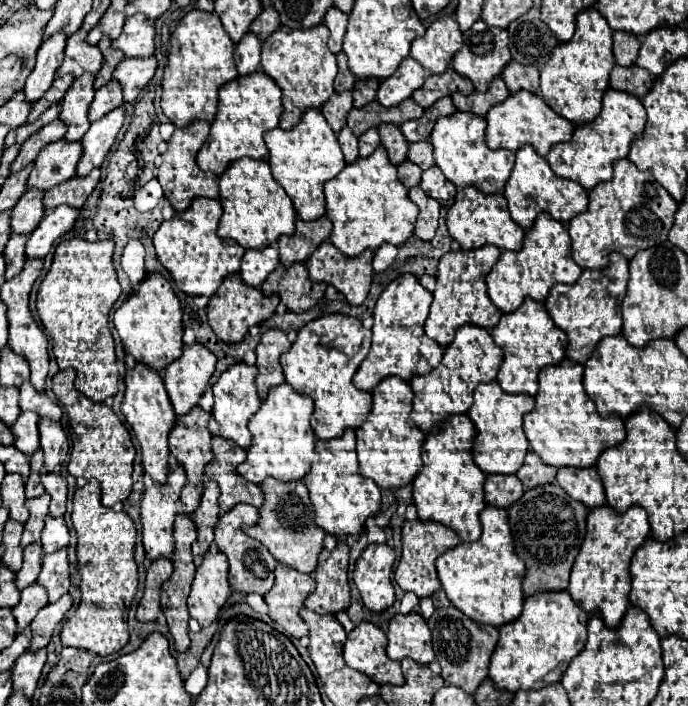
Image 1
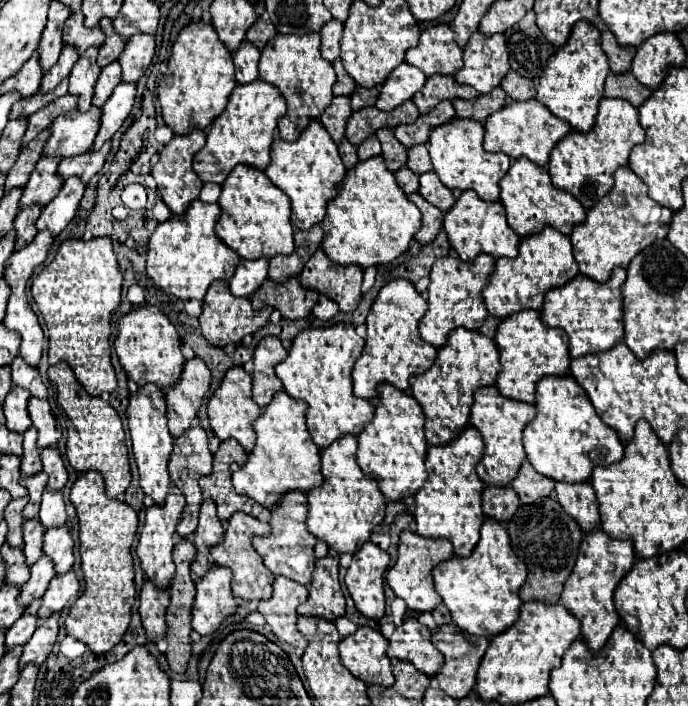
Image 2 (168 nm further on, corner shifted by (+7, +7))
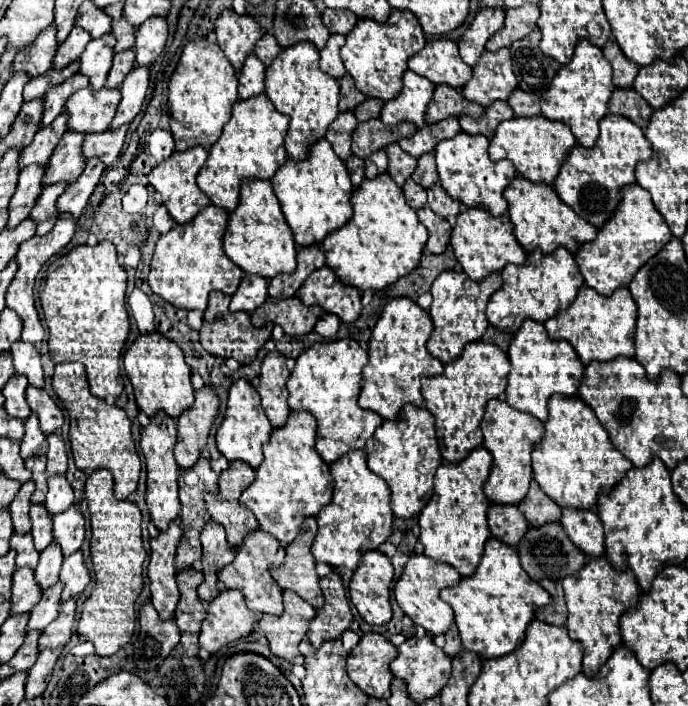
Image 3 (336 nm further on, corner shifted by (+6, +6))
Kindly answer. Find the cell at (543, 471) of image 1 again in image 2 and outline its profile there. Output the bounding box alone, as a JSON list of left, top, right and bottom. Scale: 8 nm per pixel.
[510,460,554,504]

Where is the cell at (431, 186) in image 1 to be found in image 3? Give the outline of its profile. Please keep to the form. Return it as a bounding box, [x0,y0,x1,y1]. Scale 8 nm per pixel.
[427,183,461,221]

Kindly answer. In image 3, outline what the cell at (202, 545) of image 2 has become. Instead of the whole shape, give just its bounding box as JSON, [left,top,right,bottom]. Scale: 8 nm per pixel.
[199,521,235,601]

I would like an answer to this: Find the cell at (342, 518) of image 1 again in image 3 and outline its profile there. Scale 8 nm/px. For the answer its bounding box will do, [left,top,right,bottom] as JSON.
[311,451,391,571]

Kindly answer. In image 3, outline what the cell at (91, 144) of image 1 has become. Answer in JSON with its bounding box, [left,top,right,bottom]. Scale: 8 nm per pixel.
[111,67,149,127]

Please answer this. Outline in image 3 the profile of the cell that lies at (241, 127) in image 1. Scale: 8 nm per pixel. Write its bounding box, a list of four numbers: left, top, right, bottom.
[197,95,289,211]

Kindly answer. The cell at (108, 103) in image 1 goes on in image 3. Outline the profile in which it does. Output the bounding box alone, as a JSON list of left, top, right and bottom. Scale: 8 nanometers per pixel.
[105,49,135,87]

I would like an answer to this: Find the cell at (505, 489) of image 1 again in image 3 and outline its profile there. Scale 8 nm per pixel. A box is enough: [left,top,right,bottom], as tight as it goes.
[489,505,529,547]

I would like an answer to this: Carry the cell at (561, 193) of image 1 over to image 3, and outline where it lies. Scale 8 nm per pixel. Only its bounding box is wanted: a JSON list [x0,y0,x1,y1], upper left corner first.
[505,177,597,253]

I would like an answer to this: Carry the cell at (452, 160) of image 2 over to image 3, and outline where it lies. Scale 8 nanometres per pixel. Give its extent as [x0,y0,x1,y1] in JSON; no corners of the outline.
[435,133,517,217]

